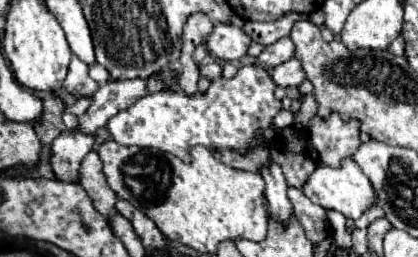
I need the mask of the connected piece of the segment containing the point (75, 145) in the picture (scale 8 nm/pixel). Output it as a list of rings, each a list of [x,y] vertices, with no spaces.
[[[76,130],[62,132],[52,144],[52,166],[58,180],[78,182],[78,168],[82,158],[92,150],[94,136]]]

